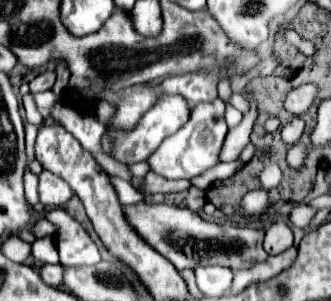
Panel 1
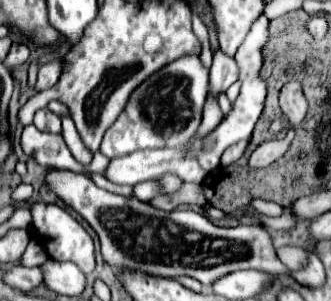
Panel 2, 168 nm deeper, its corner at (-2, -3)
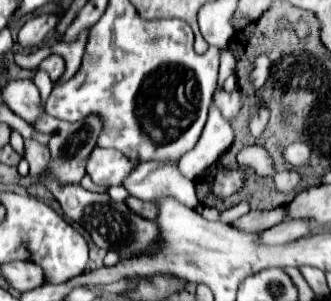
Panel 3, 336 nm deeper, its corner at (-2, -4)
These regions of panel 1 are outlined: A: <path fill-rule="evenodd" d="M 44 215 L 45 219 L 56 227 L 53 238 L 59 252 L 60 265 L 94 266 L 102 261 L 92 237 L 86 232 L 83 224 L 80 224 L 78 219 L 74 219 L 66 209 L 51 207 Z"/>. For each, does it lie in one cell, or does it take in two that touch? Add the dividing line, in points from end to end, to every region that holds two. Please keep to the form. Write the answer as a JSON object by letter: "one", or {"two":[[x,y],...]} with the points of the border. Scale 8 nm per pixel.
{"A":"one"}

